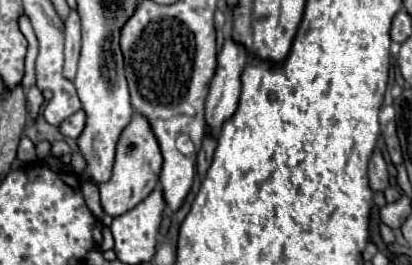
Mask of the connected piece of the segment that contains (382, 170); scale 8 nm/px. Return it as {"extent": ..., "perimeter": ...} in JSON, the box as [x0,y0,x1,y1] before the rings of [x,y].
{"extent":[369,151,389,191],"perimeter":[[[375,151],[369,163],[369,187],[371,191],[383,191],[389,185],[389,173],[387,163],[381,155],[381,151]]]}

